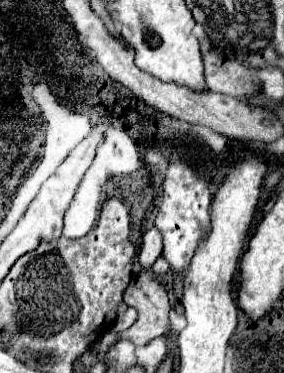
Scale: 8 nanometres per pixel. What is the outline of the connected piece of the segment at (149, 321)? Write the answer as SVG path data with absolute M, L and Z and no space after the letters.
M140 272L132 278L132 282L128 285L124 292L123 301L129 306L136 309L138 313L138 318L130 328L123 332L105 332L98 340L93 343L93 347L98 356L103 356L116 340L128 339L132 342L136 342L138 346L142 344L148 344L150 340L162 336L164 332L168 332L168 312L170 312L170 304L168 304L168 296L162 288L162 284L158 284L154 280L154 276L150 272Z

